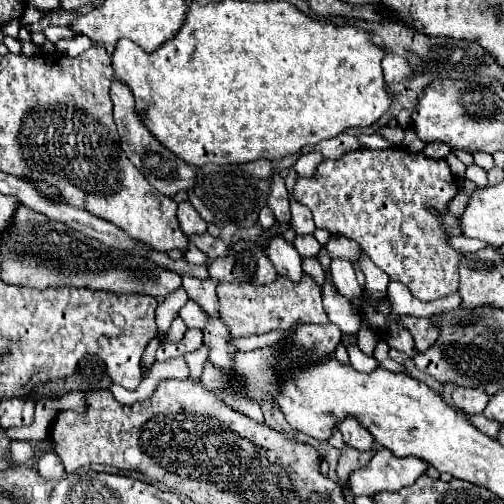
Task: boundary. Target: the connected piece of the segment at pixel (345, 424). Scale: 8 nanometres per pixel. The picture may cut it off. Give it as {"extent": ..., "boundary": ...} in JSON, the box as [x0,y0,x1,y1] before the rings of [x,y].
{"extent":[338,416,374,450],"boundary":[[[346,416],[346,420],[338,424],[338,430],[342,432],[344,442],[352,448],[370,450],[374,446],[374,438],[370,436],[370,432],[366,432],[366,428],[362,428],[362,424],[358,424],[358,420],[354,420],[354,416]]]}

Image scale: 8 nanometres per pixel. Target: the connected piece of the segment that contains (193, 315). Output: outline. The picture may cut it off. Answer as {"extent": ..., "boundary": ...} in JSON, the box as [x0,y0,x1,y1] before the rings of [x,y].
{"extent":[180,300,210,328],"boundary":[[[194,300],[186,302],[186,306],[180,310],[180,318],[186,322],[188,328],[204,328],[210,322],[210,316],[206,316],[206,312],[202,312],[202,308],[194,304]]]}

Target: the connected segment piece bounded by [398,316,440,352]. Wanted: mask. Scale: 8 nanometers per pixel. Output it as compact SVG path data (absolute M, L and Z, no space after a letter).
M400 316L398 322L412 334L416 348L420 352L426 352L436 340L440 328L436 328L428 318L414 318L414 316Z

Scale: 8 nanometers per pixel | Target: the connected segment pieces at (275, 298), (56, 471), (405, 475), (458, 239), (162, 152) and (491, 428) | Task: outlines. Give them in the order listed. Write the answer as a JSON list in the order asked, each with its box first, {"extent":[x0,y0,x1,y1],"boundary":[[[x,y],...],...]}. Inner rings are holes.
[{"extent":[216,274,328,338],"boundary":[[[302,274],[302,282],[292,282],[292,280],[286,280],[284,276],[278,276],[272,284],[266,284],[266,286],[218,284],[216,292],[218,292],[218,318],[226,322],[234,338],[268,334],[272,330],[288,330],[294,324],[326,324],[328,322],[328,314],[322,306],[322,288],[320,284],[314,284],[312,276],[306,276],[306,274]]]},{"extent":[38,452,64,480],"boundary":[[[44,452],[42,458],[38,460],[38,472],[46,480],[56,480],[56,478],[64,476],[64,466],[54,452]]]},{"extent":[348,448,426,496],"boundary":[[[380,448],[366,468],[352,472],[348,488],[354,496],[372,496],[380,490],[396,492],[412,486],[426,472],[426,462],[414,456],[398,458],[388,448]]]},{"extent":[448,236,484,252],"boundary":[[[448,236],[448,244],[456,250],[462,250],[462,252],[474,252],[478,248],[484,248],[484,242],[470,240],[470,238],[464,238],[464,236]]]},{"extent":[110,80,196,196],"boundary":[[[112,80],[110,86],[110,96],[114,102],[114,120],[120,132],[122,140],[122,150],[130,158],[130,162],[146,176],[146,180],[158,190],[164,192],[166,196],[174,196],[180,190],[188,190],[194,186],[196,180],[196,166],[186,164],[184,160],[178,160],[166,146],[162,146],[158,140],[154,140],[154,134],[142,126],[142,118],[138,116],[138,110],[134,110],[134,96],[126,88],[126,84],[120,84],[120,80]]]},{"extent":[456,410,500,438],"boundary":[[[456,410],[458,414],[462,414],[462,416],[466,416],[468,420],[470,420],[470,424],[474,424],[480,432],[484,432],[486,436],[490,436],[490,438],[496,438],[496,434],[498,434],[498,430],[500,430],[500,424],[498,422],[494,422],[494,420],[488,420],[484,414],[474,414],[474,416],[470,416],[470,414],[466,414],[466,412],[462,412],[462,410]]]}]

